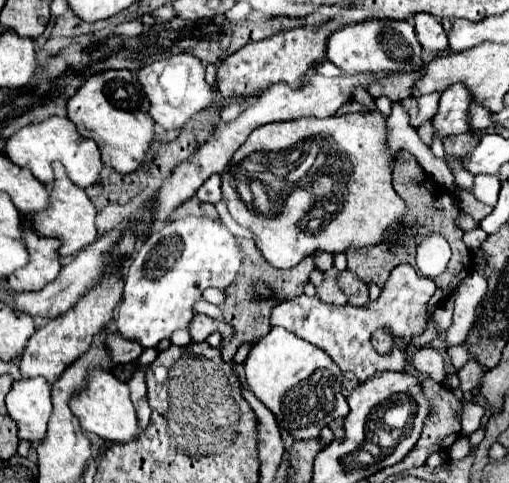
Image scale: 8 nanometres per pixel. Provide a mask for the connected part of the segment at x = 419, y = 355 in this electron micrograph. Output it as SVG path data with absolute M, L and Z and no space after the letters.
M432 346L420 348L412 356L412 368L414 368L414 372L422 372L422 376L430 376L436 382L444 382L448 376L446 362L444 362L442 354Z

